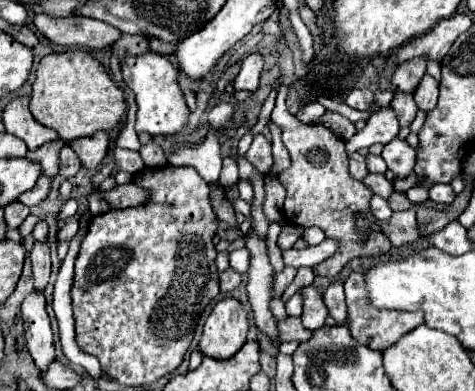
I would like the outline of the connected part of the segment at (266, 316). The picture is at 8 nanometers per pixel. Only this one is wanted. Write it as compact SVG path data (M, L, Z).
M248 232L246 248L252 252L252 266L248 272L248 298L254 312L256 326L274 342L280 344L278 338L278 324L270 312L270 300L272 300L272 266L268 262L266 254L266 240L258 238L256 232Z

